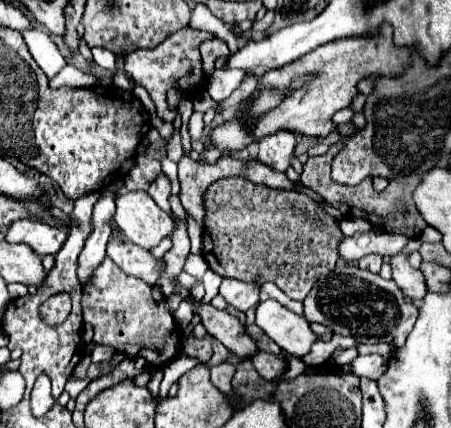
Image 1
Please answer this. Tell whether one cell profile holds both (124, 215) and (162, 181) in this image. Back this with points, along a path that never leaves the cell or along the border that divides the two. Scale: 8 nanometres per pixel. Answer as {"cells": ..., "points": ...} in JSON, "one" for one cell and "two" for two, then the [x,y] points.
{"cells":"two","points":[[146,190],[147,194],[158,204],[158,207],[172,216],[174,229]]}

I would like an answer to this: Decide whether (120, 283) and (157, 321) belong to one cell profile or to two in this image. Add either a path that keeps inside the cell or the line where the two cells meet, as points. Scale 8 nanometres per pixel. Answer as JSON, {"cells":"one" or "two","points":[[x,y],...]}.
{"cells":"one","points":[[142,301]]}

